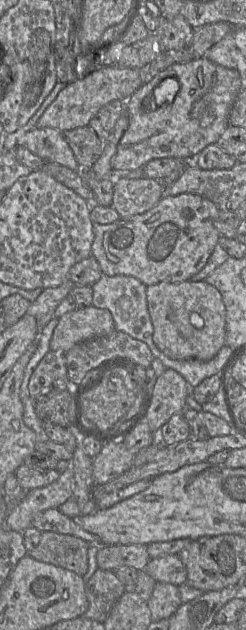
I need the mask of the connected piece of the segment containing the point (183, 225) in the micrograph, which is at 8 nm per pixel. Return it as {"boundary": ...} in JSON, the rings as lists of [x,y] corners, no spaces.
{"boundary":[[[191,193],[176,196],[165,194],[156,206],[143,214],[119,218],[111,224],[93,223],[92,255],[97,259],[102,273],[108,276],[131,276],[146,286],[187,281],[206,265],[219,242],[221,235],[215,227],[219,213],[219,208],[205,197]]]}

